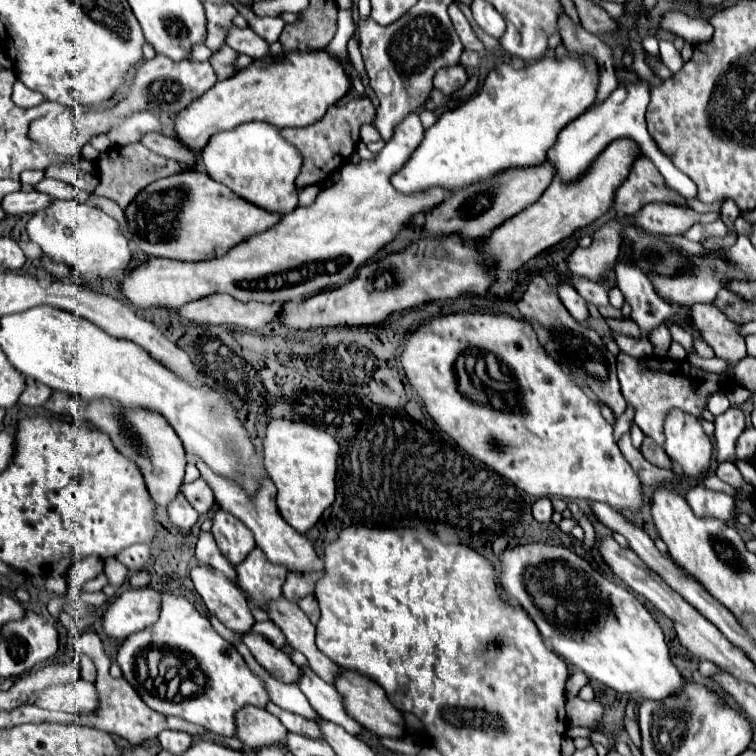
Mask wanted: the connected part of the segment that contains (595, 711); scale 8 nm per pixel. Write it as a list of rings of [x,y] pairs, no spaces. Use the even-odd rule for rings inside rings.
[[[577,696],[567,698],[565,710],[567,710],[567,718],[571,726],[591,726],[591,724],[599,724],[599,720],[603,718],[603,704],[597,698],[589,702]]]

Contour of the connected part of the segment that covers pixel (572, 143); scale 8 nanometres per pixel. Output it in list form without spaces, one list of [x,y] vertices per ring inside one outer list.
[[[637,82],[637,84],[619,84],[619,88],[601,104],[593,106],[589,112],[581,114],[579,118],[575,118],[571,124],[567,124],[555,144],[547,150],[547,162],[551,164],[555,176],[559,180],[563,180],[563,184],[573,184],[575,180],[583,178],[589,168],[591,162],[597,160],[597,156],[603,152],[603,148],[607,148],[613,140],[617,138],[631,138],[637,142],[637,146],[641,148],[641,152],[653,160],[653,164],[659,168],[661,176],[665,178],[667,188],[673,188],[675,192],[679,192],[685,198],[695,198],[695,184],[683,174],[679,172],[671,160],[667,160],[667,156],[661,156],[659,148],[653,144],[647,128],[645,128],[645,110],[649,104],[649,94],[647,94],[647,82]]]

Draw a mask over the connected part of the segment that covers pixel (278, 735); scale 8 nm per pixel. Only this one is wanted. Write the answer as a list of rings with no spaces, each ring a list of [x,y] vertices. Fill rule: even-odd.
[[[255,706],[241,708],[235,720],[237,720],[237,738],[247,748],[279,744],[287,736],[287,730],[279,722],[279,718],[267,712],[265,708]]]

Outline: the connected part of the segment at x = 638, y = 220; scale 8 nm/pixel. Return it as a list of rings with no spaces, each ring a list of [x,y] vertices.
[[[653,202],[653,204],[643,206],[639,214],[626,216],[629,222],[647,228],[647,232],[681,236],[685,232],[685,226],[691,226],[693,222],[713,222],[717,220],[719,214],[717,212],[697,212],[693,208],[665,204],[665,202]]]

